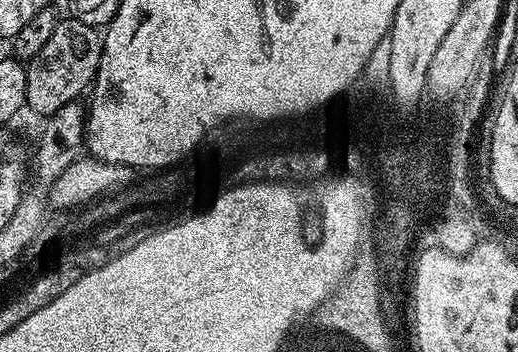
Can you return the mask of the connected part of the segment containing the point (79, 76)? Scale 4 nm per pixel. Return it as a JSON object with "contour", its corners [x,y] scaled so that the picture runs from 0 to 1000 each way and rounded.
{"contour":[[[139,51],[112,54],[98,108],[85,122],[75,151],[54,173],[52,278],[54,315],[73,318],[79,335],[91,335],[129,301],[129,290],[151,281],[178,241],[187,216],[187,190],[195,173],[195,119],[199,102],[181,71],[162,68]]]}

